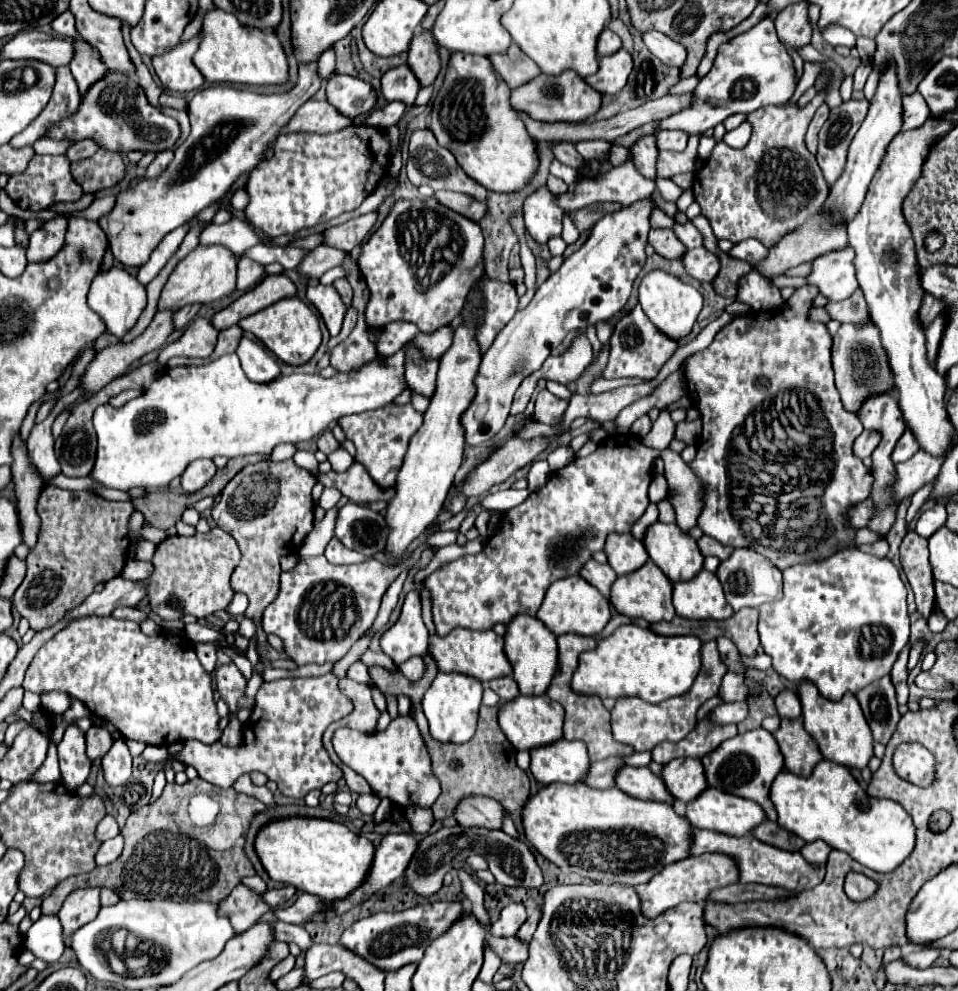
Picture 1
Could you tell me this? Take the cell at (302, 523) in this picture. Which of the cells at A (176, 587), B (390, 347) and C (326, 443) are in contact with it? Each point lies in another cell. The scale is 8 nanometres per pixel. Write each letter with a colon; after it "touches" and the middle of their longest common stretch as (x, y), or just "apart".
A: touches (238, 550)
B: apart
C: apart

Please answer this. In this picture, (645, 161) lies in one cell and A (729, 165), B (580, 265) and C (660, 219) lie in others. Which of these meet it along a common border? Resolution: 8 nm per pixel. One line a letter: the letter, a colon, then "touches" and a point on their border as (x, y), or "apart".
A: apart
B: apart
C: apart

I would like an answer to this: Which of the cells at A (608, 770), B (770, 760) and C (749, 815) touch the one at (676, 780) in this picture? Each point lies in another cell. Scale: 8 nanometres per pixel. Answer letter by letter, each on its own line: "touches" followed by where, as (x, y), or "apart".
A: apart
B: touches (704, 771)
C: touches (698, 795)

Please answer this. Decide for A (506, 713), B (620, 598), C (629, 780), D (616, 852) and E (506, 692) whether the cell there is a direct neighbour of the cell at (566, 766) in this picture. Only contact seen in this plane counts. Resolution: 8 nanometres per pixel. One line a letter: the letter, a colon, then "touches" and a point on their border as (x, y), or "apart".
A: touches (546, 745)
B: apart
C: apart
D: touches (563, 782)
E: apart

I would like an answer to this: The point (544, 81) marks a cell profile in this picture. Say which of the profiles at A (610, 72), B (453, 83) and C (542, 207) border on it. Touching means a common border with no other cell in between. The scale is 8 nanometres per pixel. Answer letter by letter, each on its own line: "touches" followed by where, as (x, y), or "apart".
A: touches (594, 88)
B: touches (510, 101)
C: apart

